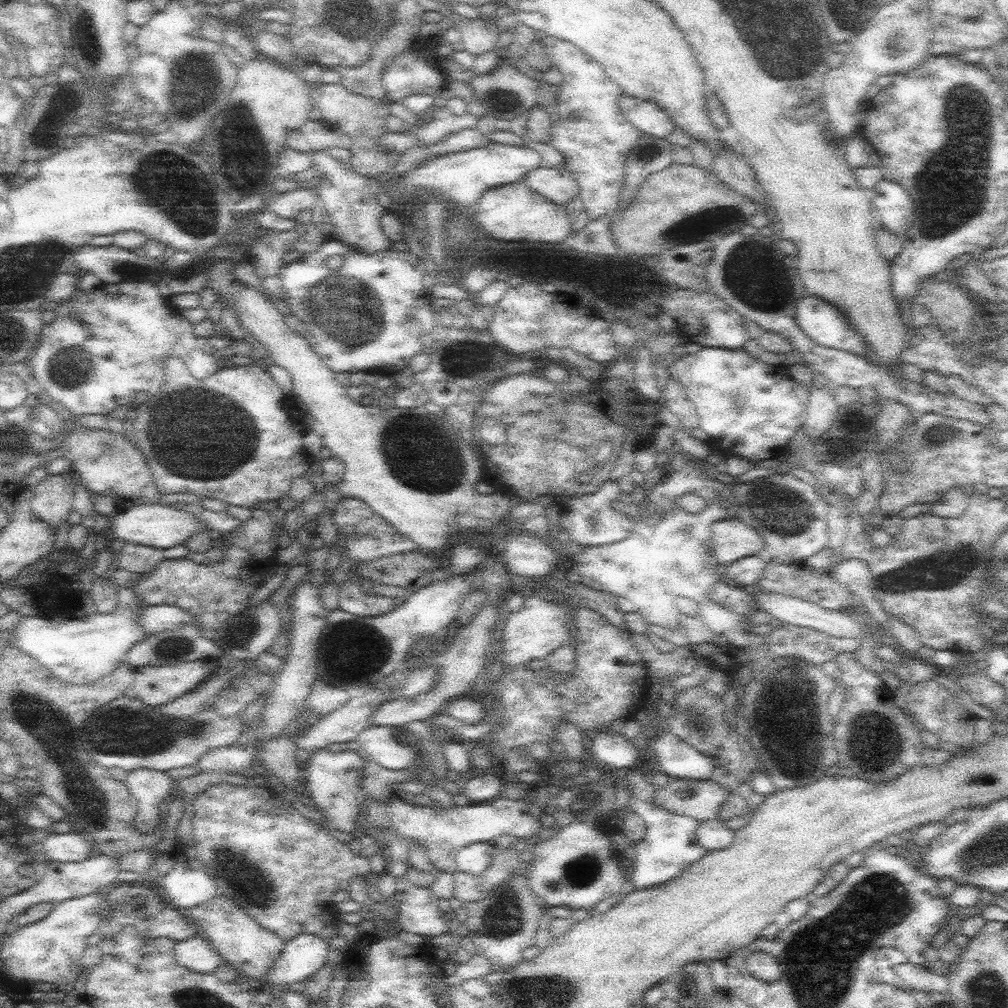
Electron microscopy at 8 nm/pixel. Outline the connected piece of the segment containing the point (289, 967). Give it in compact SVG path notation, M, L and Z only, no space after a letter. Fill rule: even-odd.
M304 933L284 944L280 957L272 963L263 984L278 986L303 983L322 969L328 963L329 942L314 935Z

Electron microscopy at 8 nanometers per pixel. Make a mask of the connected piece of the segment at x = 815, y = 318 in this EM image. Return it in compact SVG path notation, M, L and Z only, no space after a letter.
M804 296L796 305L796 320L816 344L867 356L864 337L846 322L846 317L819 296Z

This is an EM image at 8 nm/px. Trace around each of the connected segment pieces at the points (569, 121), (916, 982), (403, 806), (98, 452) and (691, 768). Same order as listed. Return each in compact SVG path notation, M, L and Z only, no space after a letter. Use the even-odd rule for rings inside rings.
M548 35L540 40L552 60L552 69L563 74L558 113L548 143L562 154L564 167L578 179L579 197L589 220L600 220L617 212L627 173L624 159L644 133L622 114L619 100L623 90L595 59L569 40Z
M910 961L896 966L898 976L907 984L909 990L920 992L941 992L949 990L947 975L936 974L931 968L924 965L914 965Z
M392 794L392 801L380 803L379 800L369 798L365 806L370 810L368 821L372 826L388 828L392 826L403 839L418 840L426 847L428 858L438 870L450 872L452 875L459 872L457 867L457 852L469 844L481 842L495 842L501 836L509 834L522 840L528 838L531 843L540 839L538 834L542 830L540 816L544 812L543 807L537 801L530 799L510 800L503 795L483 803L443 808L420 804L410 805L398 799Z
M78 425L55 454L64 455L71 461L72 470L95 496L112 496L119 511L142 504L159 503L163 495L156 487L152 470L146 464L142 451L126 438L124 431L111 432L108 428L90 430Z
M670 732L652 740L662 774L668 779L710 779L715 766L711 756L696 750L691 744Z

